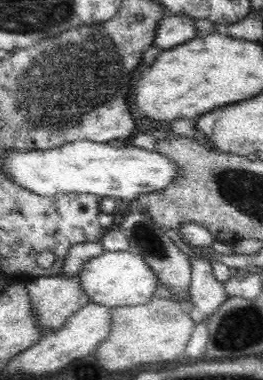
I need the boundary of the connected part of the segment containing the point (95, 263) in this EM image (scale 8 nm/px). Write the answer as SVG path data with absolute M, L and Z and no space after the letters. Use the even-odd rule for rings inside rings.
M130 249L116 252L104 250L102 255L85 263L82 271L78 272L78 277L80 277L80 285L86 291L90 302L107 307L146 304L154 298L156 290L162 288L162 283L158 275L154 273L154 269L148 267L148 263L142 259L142 256Z

